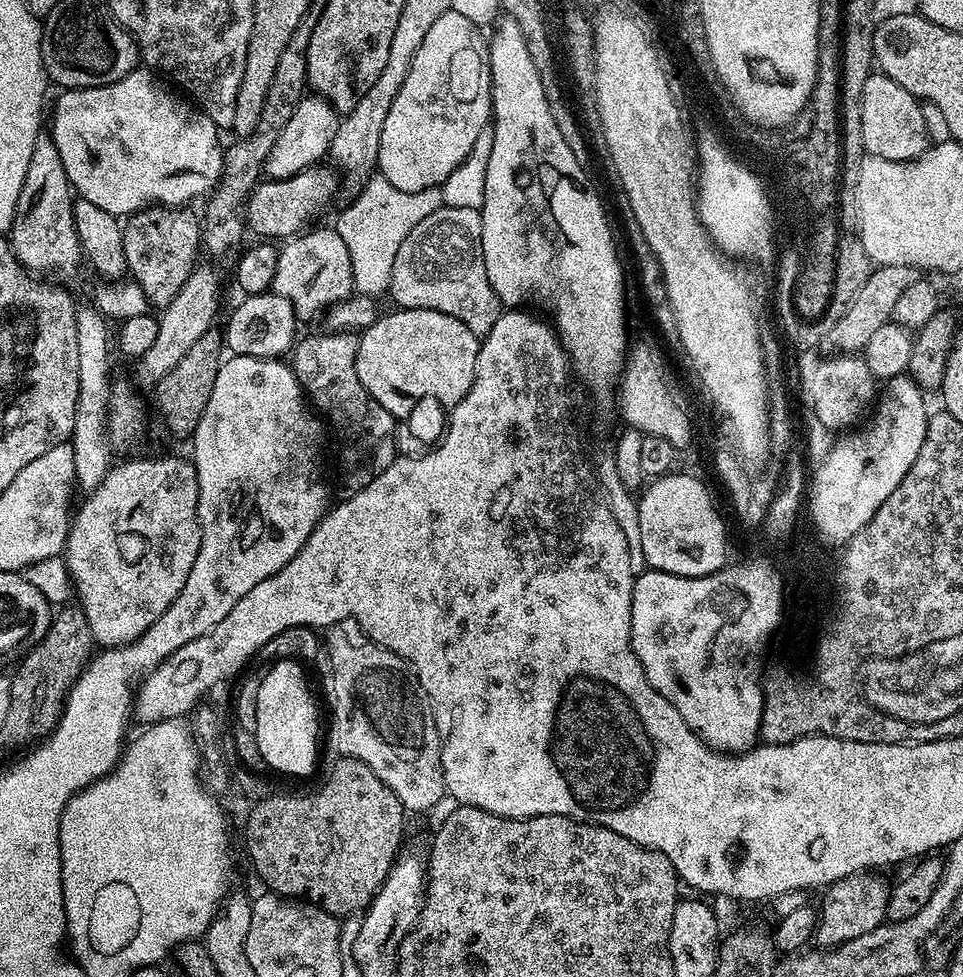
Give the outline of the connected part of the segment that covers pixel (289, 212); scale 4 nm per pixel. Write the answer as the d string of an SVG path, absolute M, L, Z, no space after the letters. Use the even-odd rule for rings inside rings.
M313 166L303 168L289 180L265 179L256 185L244 203L244 223L249 233L257 232L260 238L291 238L307 229L312 219L331 202L338 188L338 172L335 167Z

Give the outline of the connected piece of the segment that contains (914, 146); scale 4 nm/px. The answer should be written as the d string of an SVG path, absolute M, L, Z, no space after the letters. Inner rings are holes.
M876 70L866 78L860 99L862 110L862 142L869 156L887 160L917 160L930 147L921 101L910 95L898 82Z

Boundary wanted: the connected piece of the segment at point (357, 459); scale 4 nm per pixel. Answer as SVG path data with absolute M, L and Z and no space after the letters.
M321 331L321 336L308 336L295 345L290 356L292 373L298 378L304 395L313 405L328 407L328 420L340 439L340 480L349 493L365 488L386 466L398 458L396 451L397 417L390 414L358 382L355 332Z

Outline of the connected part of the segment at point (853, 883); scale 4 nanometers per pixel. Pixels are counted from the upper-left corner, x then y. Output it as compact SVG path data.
M872 870L856 872L853 876L842 878L823 889L816 917L814 940L821 949L839 948L841 944L854 938L862 938L862 934L870 934L870 930L885 923L888 914L889 881L884 881L883 875Z

